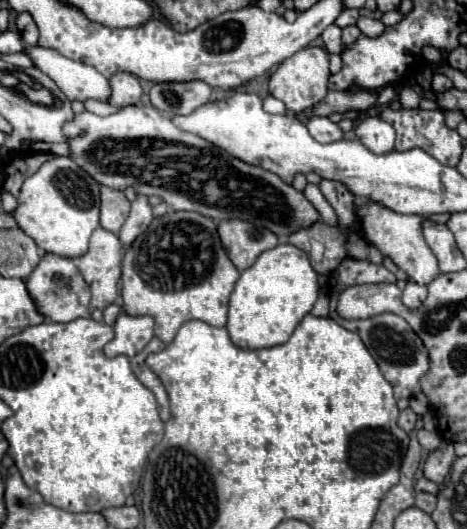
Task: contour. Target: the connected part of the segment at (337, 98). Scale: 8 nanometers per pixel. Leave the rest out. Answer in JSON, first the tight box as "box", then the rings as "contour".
{"box":[297,90,377,124],"contour":[[[347,90],[347,92],[327,92],[327,96],[297,114],[297,118],[305,124],[313,116],[331,116],[333,112],[345,112],[345,110],[367,110],[375,106],[377,96],[369,90]]]}

